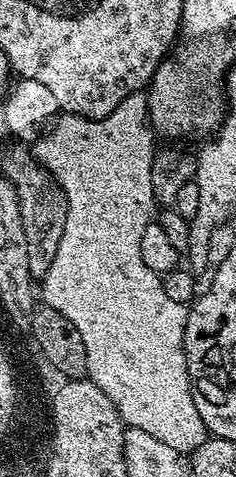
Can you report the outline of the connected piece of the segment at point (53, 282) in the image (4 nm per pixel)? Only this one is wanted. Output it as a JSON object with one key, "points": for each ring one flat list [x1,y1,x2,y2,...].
{"points":[[139,93,129,95,124,101,120,101,120,105,116,105,116,109,112,109,112,113,108,113,108,117,103,119,85,119,79,115,59,114,34,140,32,144,33,158,37,159,39,164,50,172,55,184,61,187,66,195,66,220,64,221,63,236,60,237,60,249,56,249,56,257,53,265,48,269,48,273,41,276,40,299,45,306,56,309,64,317,68,317,68,321,72,321,72,325,76,325,80,338,84,340,84,349,88,353,86,374,90,382,96,384,106,394,108,401,112,401,112,405,116,405,123,424,127,428,144,429,157,440,164,442,182,455,186,455,198,448,208,438,206,426,200,418,200,413,197,412,195,399,192,397,190,374,184,353,184,329,186,328,188,307,187,304,180,301,169,299,167,294,162,291,161,278,155,271,148,269,148,265,144,265,144,260,140,257,140,236,143,235,144,229,156,215,156,210,154,211,156,200,152,189,152,173,150,172,156,150,154,139,156,140,155,132,148,122,148,99,145,94]]}

